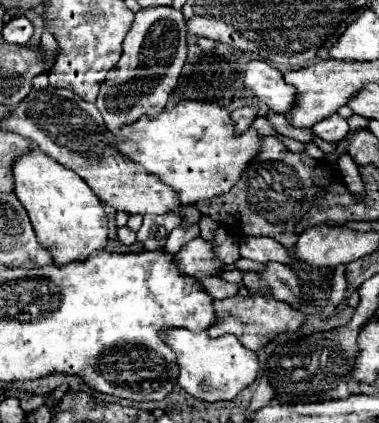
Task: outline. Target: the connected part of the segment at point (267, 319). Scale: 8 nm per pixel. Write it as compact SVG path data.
M233 296L227 300L215 300L217 324L213 324L207 334L217 338L221 334L237 336L249 350L257 352L259 348L273 342L283 332L297 332L305 326L305 314L293 310L289 304L275 300L273 296Z

